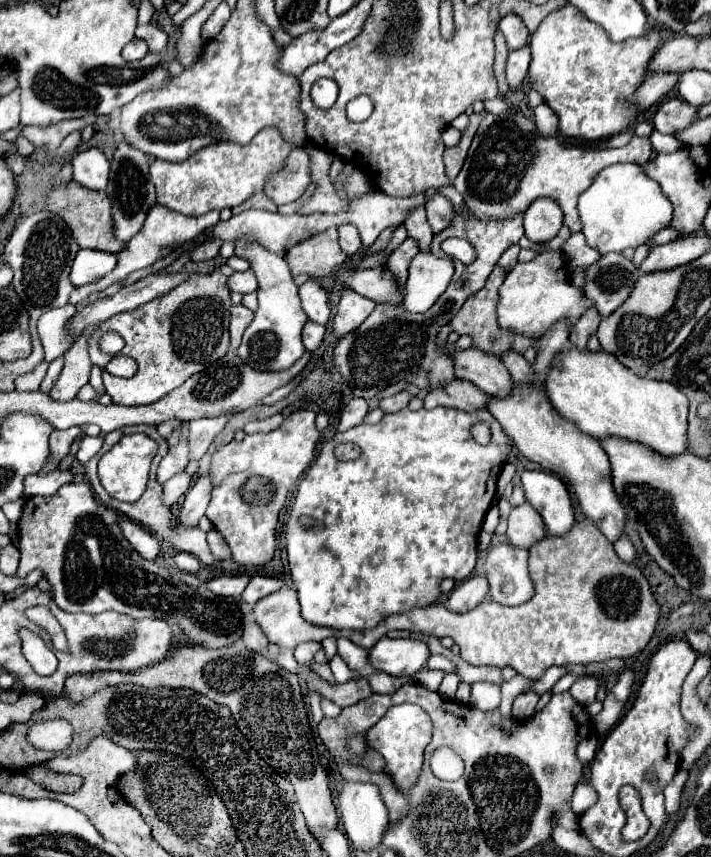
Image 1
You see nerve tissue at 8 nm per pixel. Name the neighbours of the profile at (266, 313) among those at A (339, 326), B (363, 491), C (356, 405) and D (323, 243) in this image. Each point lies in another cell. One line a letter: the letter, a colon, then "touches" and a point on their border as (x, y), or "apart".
A: apart
B: apart
C: apart
D: touches (287, 265)

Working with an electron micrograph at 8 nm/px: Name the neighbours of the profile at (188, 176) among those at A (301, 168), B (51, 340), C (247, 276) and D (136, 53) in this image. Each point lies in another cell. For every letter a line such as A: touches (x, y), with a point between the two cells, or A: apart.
A: touches (279, 170)
B: apart
C: apart
D: apart

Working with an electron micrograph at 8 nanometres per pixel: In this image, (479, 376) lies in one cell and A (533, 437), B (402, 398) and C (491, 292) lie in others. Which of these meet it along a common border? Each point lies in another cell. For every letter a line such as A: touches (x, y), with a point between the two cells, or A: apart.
A: touches (503, 396)
B: apart
C: touches (485, 351)

